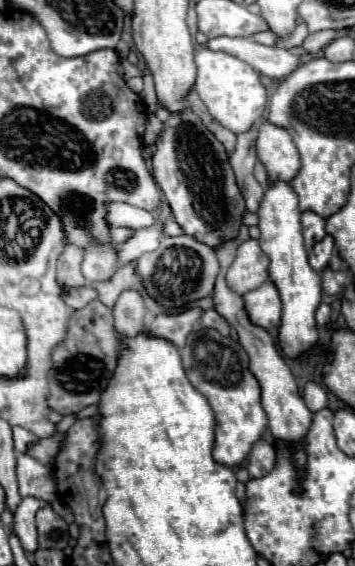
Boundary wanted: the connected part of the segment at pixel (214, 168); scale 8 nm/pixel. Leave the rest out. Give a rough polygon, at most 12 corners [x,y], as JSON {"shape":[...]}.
{"shape":[[190,108],[164,122],[154,180],[184,234],[238,234],[228,152]]}

